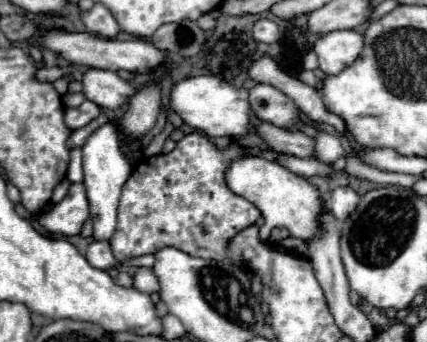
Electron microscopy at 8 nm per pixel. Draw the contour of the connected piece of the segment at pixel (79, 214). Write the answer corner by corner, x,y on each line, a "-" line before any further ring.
72,183
68,195
52,207
48,215
40,215
38,221
50,233
60,235
78,235
84,219
88,217
88,195
82,183

